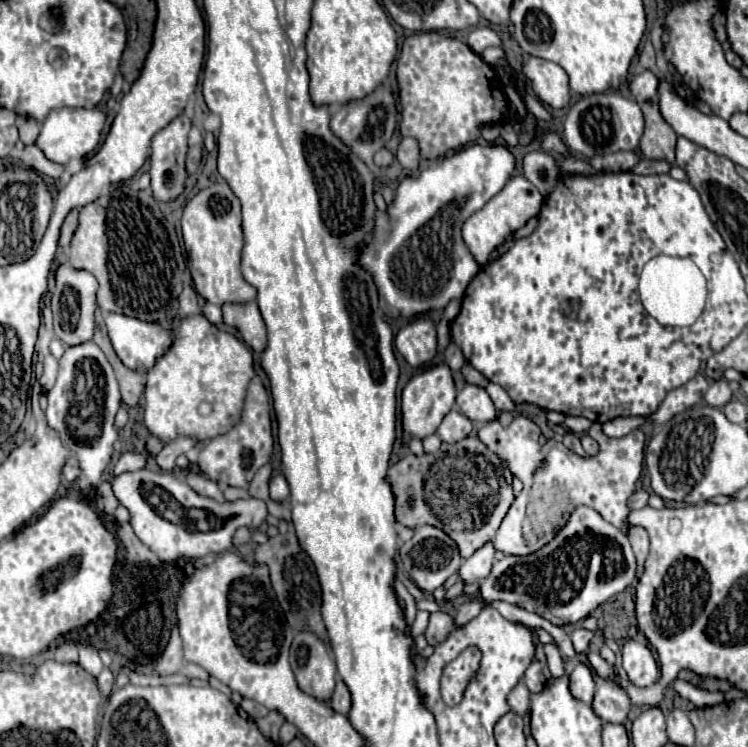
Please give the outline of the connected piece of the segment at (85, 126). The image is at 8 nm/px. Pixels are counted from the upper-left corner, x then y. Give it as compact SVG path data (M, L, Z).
M60 108L48 114L48 118L42 124L40 136L36 140L36 146L58 164L68 164L72 158L84 160L90 156L98 144L102 142L102 130L106 124L106 112L100 108Z

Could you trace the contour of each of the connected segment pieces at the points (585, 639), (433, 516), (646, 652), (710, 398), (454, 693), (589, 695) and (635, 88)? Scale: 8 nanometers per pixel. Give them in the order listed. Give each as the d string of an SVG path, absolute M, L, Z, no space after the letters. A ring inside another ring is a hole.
M576 628L576 630L570 632L570 638L572 638L572 642L574 642L574 650L576 650L576 652L586 652L586 650L588 650L588 642L590 642L590 638L592 638L592 632Z
M476 436L456 444L444 442L434 454L404 456L390 466L388 482L396 496L398 522L408 528L430 524L444 530L456 542L464 560L496 536L500 522L514 502L510 470Z
M628 640L624 644L622 668L636 686L652 686L660 678L660 668L652 650L636 640Z
M716 380L716 382L712 382L712 386L708 388L704 400L706 400L708 406L714 406L714 408L726 406L726 404L732 400L732 390L730 390L728 382L726 382L726 380Z
M474 646L466 648L456 660L446 664L442 672L442 698L448 706L456 706L462 700L466 684L474 678L474 664L480 664L480 650Z
M576 664L572 674L570 674L570 692L574 698L590 704L596 692L596 680L594 680L594 670L588 664Z
M644 70L630 82L630 90L638 102L652 100L658 96L658 84L660 84L660 78L652 70Z

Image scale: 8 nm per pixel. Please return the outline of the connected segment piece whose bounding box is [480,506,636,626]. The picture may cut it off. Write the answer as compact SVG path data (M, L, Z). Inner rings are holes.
M578 506L556 536L538 552L528 556L504 556L498 560L490 576L480 584L480 592L484 602L504 600L540 614L556 626L568 626L584 620L602 602L620 594L634 580L636 560L628 538L598 516L594 508ZM620 552L626 564L620 564Z

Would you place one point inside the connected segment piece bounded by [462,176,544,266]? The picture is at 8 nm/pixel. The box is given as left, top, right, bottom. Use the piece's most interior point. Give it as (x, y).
(519, 200)

